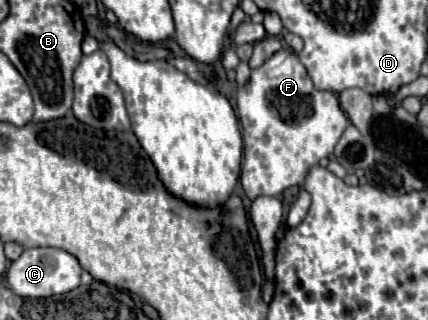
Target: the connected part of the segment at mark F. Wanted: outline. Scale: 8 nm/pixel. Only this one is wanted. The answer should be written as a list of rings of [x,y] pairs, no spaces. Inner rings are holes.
[[[290,48],[278,50],[260,68],[252,70],[248,86],[242,86],[238,90],[236,108],[238,108],[238,118],[242,124],[242,138],[244,138],[244,158],[242,158],[240,182],[242,182],[244,194],[250,200],[258,196],[280,196],[282,190],[290,186],[302,186],[302,182],[306,180],[308,168],[316,166],[322,158],[328,158],[332,154],[338,138],[350,124],[348,116],[340,108],[338,96],[328,90],[324,92],[316,90],[306,68],[298,60],[298,54],[290,52]]]

